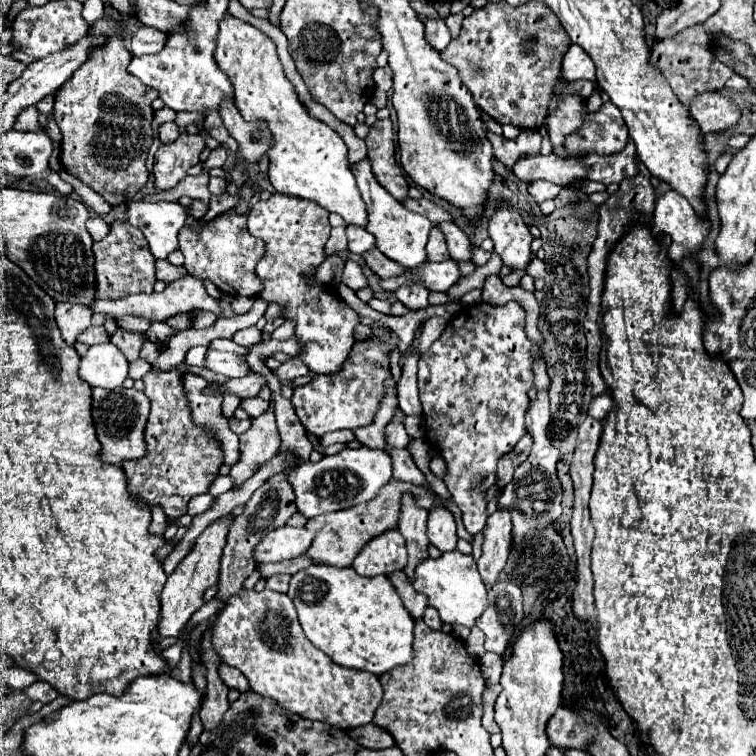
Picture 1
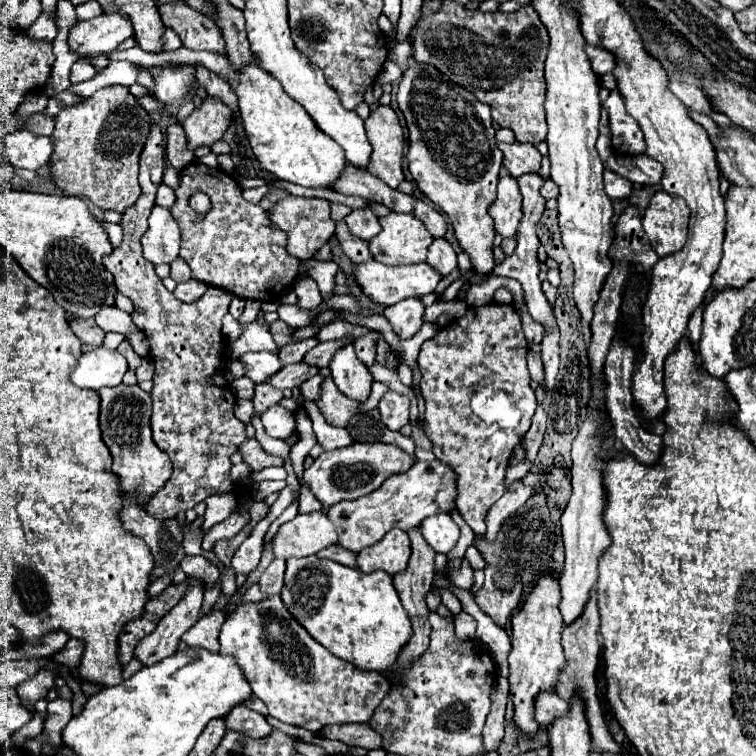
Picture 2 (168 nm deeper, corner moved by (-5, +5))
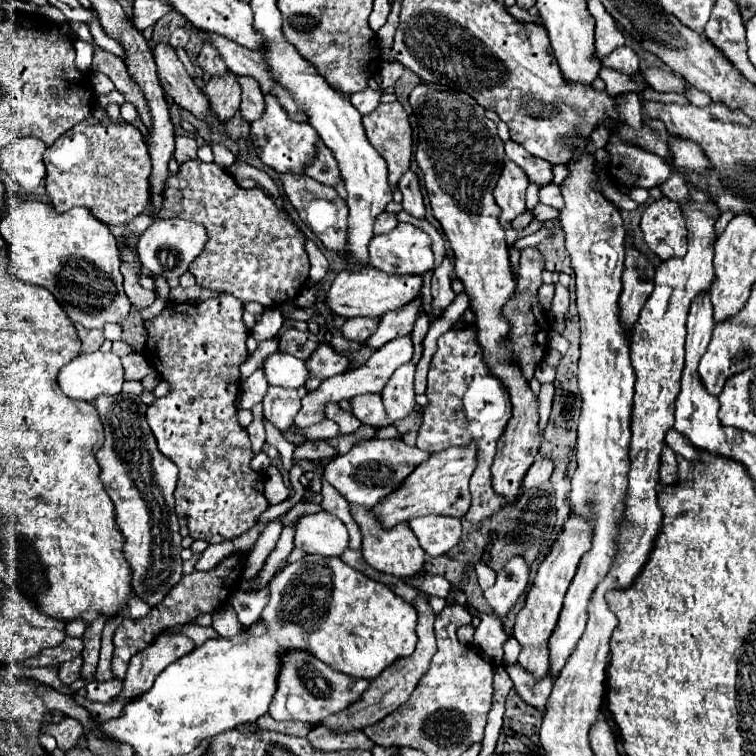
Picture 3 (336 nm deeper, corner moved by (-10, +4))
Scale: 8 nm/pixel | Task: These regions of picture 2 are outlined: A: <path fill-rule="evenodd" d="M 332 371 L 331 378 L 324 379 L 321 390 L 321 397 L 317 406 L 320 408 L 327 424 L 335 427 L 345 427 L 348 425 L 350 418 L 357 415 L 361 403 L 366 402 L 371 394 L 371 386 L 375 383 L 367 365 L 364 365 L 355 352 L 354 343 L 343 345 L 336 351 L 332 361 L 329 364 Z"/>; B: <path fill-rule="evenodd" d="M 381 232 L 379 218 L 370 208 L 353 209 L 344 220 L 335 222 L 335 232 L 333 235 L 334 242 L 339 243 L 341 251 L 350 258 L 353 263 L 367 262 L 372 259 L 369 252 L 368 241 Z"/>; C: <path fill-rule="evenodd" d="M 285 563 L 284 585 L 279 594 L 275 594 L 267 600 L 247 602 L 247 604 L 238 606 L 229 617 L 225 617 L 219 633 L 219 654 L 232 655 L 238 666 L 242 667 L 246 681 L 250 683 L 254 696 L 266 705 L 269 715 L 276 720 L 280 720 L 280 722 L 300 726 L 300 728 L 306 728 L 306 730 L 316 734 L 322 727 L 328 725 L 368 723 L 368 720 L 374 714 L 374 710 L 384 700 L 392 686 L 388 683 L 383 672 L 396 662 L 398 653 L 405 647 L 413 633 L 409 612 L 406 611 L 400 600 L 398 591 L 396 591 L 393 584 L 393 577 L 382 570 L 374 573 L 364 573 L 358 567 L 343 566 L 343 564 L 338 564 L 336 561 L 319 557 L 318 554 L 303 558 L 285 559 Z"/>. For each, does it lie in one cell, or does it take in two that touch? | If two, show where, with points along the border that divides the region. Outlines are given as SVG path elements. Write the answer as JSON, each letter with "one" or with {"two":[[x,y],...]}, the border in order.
{"A":{"two":[[331,378],[339,391],[360,403]]},"B":{"two":[[344,220],[347,228],[354,235],[367,241]]},"C":{"two":[[279,593],[287,610],[318,643],[337,657],[361,669],[382,673]]}}

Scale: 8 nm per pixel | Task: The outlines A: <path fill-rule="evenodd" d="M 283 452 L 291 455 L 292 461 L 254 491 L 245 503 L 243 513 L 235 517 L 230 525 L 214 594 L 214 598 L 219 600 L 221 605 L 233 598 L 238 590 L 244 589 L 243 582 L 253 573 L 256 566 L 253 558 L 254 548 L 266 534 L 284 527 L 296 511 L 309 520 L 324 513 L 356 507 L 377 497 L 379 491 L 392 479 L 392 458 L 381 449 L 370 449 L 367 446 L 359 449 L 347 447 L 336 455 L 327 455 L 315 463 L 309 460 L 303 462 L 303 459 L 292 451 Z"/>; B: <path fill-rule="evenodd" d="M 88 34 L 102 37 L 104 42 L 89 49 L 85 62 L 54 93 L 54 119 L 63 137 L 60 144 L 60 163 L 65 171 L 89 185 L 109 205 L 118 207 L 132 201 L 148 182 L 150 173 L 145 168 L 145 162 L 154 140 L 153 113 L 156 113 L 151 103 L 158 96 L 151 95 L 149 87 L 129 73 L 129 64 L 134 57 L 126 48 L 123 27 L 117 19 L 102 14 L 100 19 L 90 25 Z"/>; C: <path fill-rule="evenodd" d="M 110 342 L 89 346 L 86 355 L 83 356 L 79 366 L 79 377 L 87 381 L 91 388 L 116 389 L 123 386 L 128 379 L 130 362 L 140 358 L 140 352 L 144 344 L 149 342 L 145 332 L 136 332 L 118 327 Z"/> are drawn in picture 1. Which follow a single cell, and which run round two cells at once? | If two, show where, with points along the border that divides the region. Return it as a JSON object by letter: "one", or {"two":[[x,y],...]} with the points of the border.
{"A":{"two":[[302,462],[287,478],[292,486],[297,510]]},"B":"one","C":{"two":[[110,342],[120,350],[129,362]]}}

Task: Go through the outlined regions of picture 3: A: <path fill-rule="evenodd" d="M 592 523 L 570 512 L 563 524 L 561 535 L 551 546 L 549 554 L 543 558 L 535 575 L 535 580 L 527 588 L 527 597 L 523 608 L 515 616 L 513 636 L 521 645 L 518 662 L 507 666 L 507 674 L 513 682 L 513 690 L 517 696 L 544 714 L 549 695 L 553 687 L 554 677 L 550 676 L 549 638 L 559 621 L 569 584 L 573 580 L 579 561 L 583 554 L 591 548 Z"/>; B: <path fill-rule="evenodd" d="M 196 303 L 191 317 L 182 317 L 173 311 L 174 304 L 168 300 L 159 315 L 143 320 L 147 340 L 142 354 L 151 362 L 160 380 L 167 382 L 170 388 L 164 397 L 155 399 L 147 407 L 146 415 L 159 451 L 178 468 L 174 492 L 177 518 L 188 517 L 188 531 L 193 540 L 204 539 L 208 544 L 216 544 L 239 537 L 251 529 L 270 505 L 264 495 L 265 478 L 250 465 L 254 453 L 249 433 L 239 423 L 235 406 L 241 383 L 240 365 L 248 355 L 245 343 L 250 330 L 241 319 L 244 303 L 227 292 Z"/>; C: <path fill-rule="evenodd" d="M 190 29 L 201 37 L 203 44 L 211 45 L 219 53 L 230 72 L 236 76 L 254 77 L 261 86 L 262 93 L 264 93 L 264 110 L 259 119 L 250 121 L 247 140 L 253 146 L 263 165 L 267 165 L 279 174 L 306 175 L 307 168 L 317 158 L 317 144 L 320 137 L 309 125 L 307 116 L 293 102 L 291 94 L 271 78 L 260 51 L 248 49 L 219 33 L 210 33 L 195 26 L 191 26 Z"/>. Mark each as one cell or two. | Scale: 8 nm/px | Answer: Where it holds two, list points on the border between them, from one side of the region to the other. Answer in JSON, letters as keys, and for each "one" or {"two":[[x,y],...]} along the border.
{"A":{"two":[[517,664],[536,680],[541,680],[547,674],[549,675]]},"B":"one","C":{"two":[[264,94],[272,93],[294,120],[307,121]]}}

